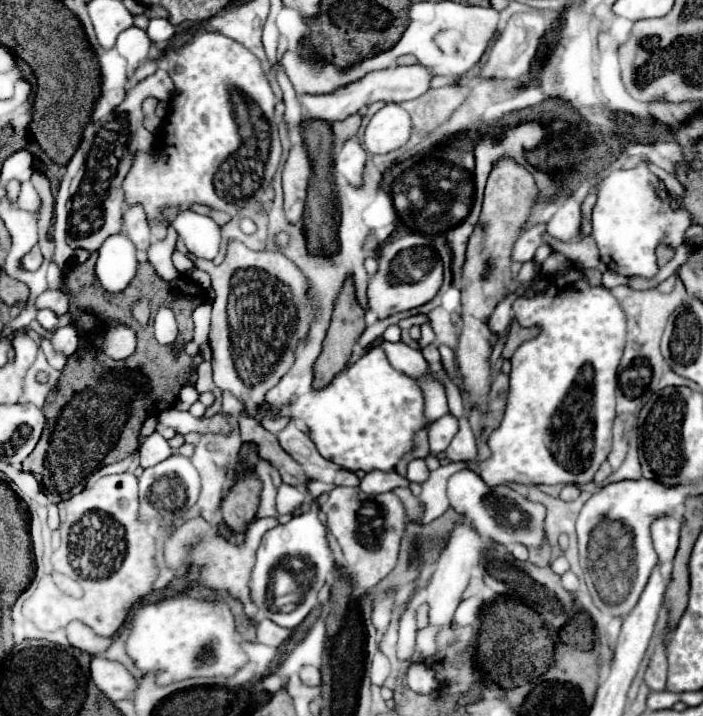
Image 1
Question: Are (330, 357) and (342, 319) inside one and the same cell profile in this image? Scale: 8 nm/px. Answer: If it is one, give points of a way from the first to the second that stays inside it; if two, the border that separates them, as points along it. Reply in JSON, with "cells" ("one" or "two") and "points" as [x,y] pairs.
{"cells":"one","points":[[335,338]]}

